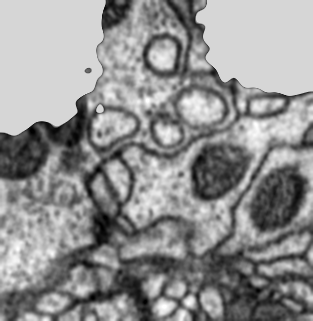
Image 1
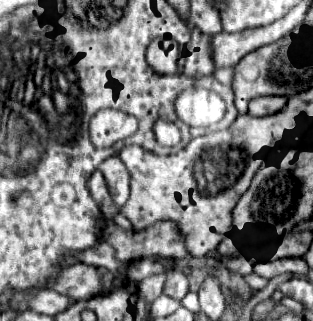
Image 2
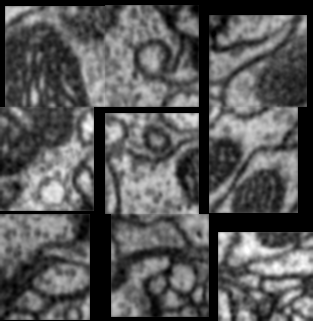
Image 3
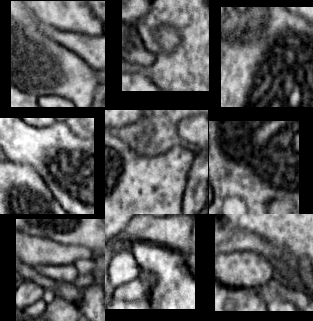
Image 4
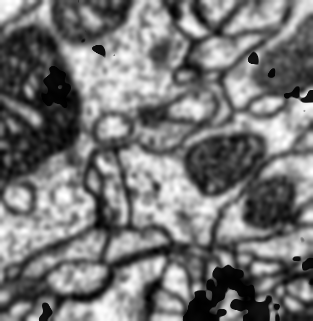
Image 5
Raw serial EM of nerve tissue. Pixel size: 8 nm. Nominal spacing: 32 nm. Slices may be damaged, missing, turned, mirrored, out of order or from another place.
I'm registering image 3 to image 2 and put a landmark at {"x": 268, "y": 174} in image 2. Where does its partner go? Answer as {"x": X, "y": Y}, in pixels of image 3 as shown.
{"x": 253, "y": 173}

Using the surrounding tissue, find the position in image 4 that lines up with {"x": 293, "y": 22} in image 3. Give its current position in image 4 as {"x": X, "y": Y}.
{"x": 23, "y": 8}

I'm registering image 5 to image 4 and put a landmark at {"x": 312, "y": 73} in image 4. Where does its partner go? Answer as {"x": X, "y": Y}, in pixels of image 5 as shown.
{"x": 12, "y": 66}

